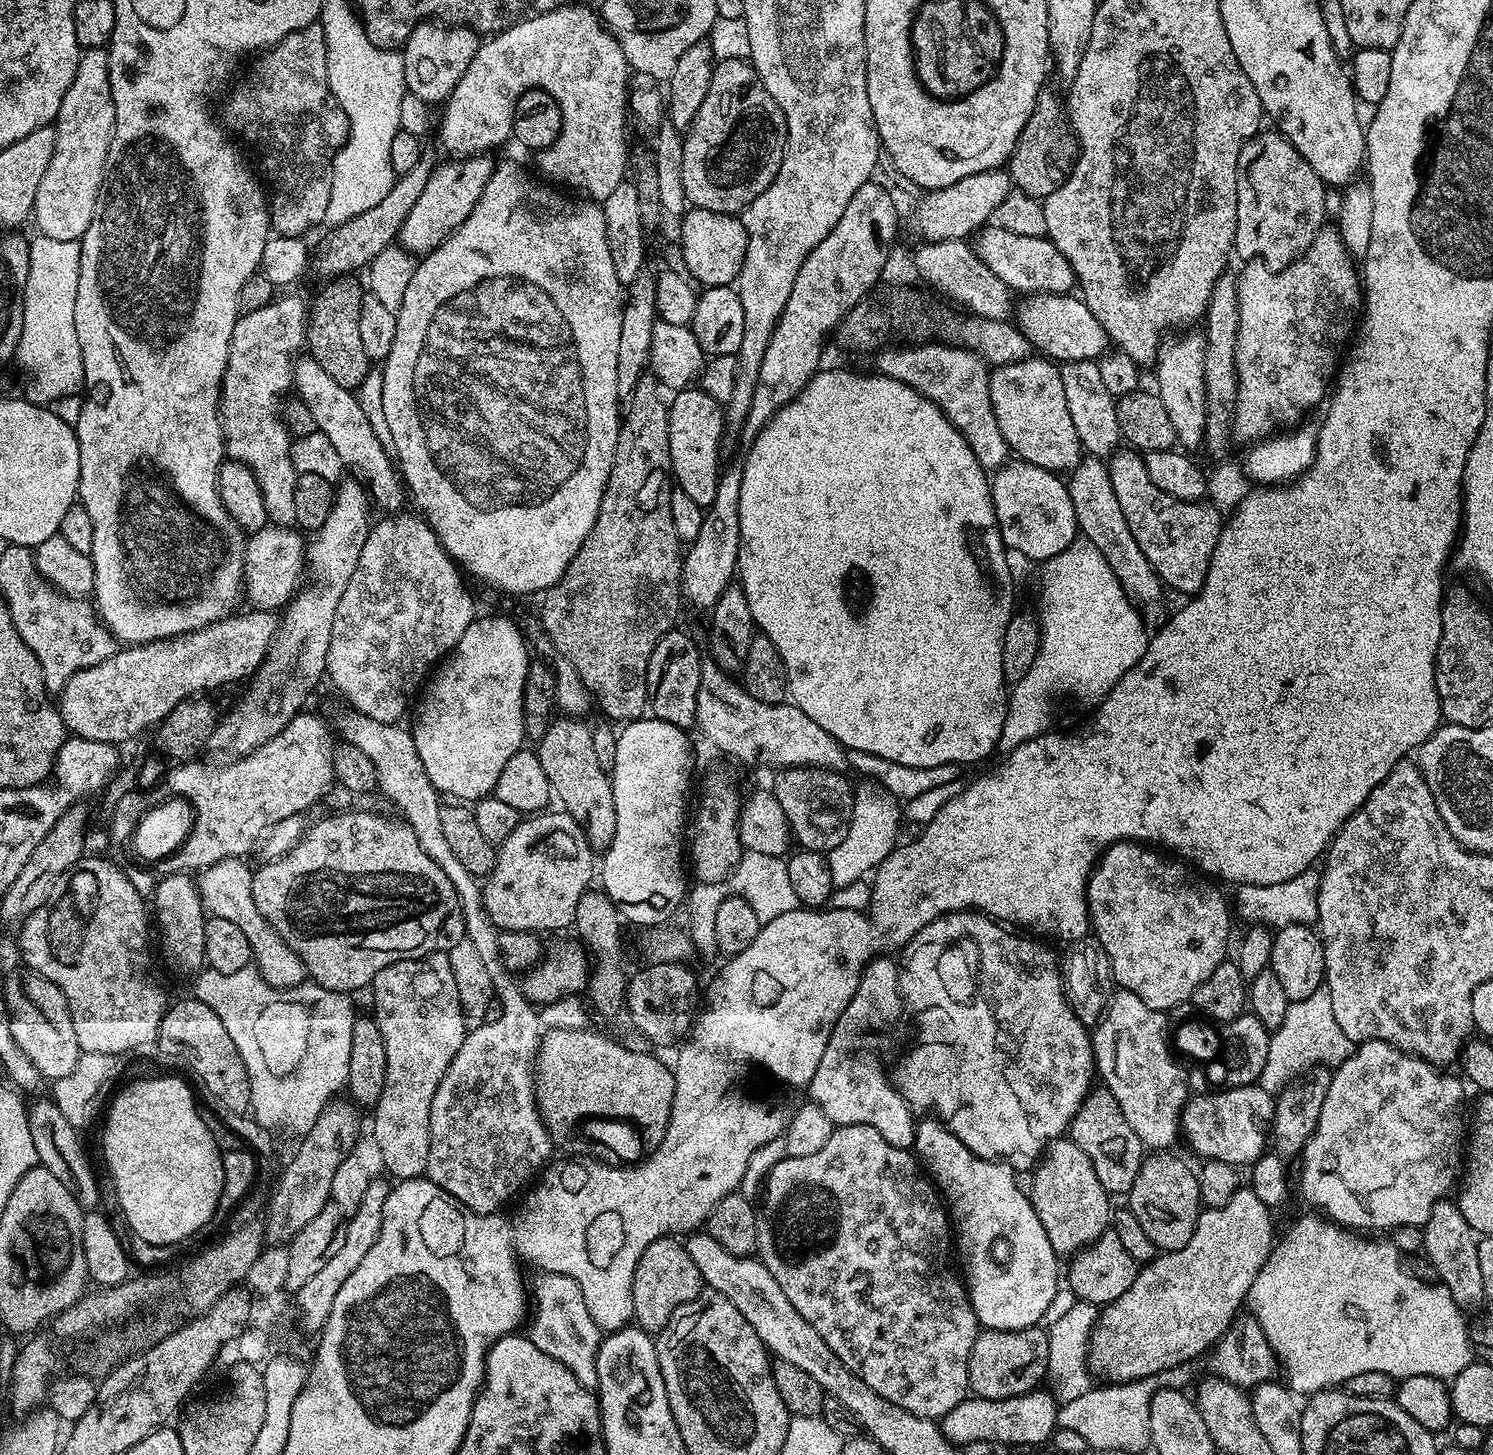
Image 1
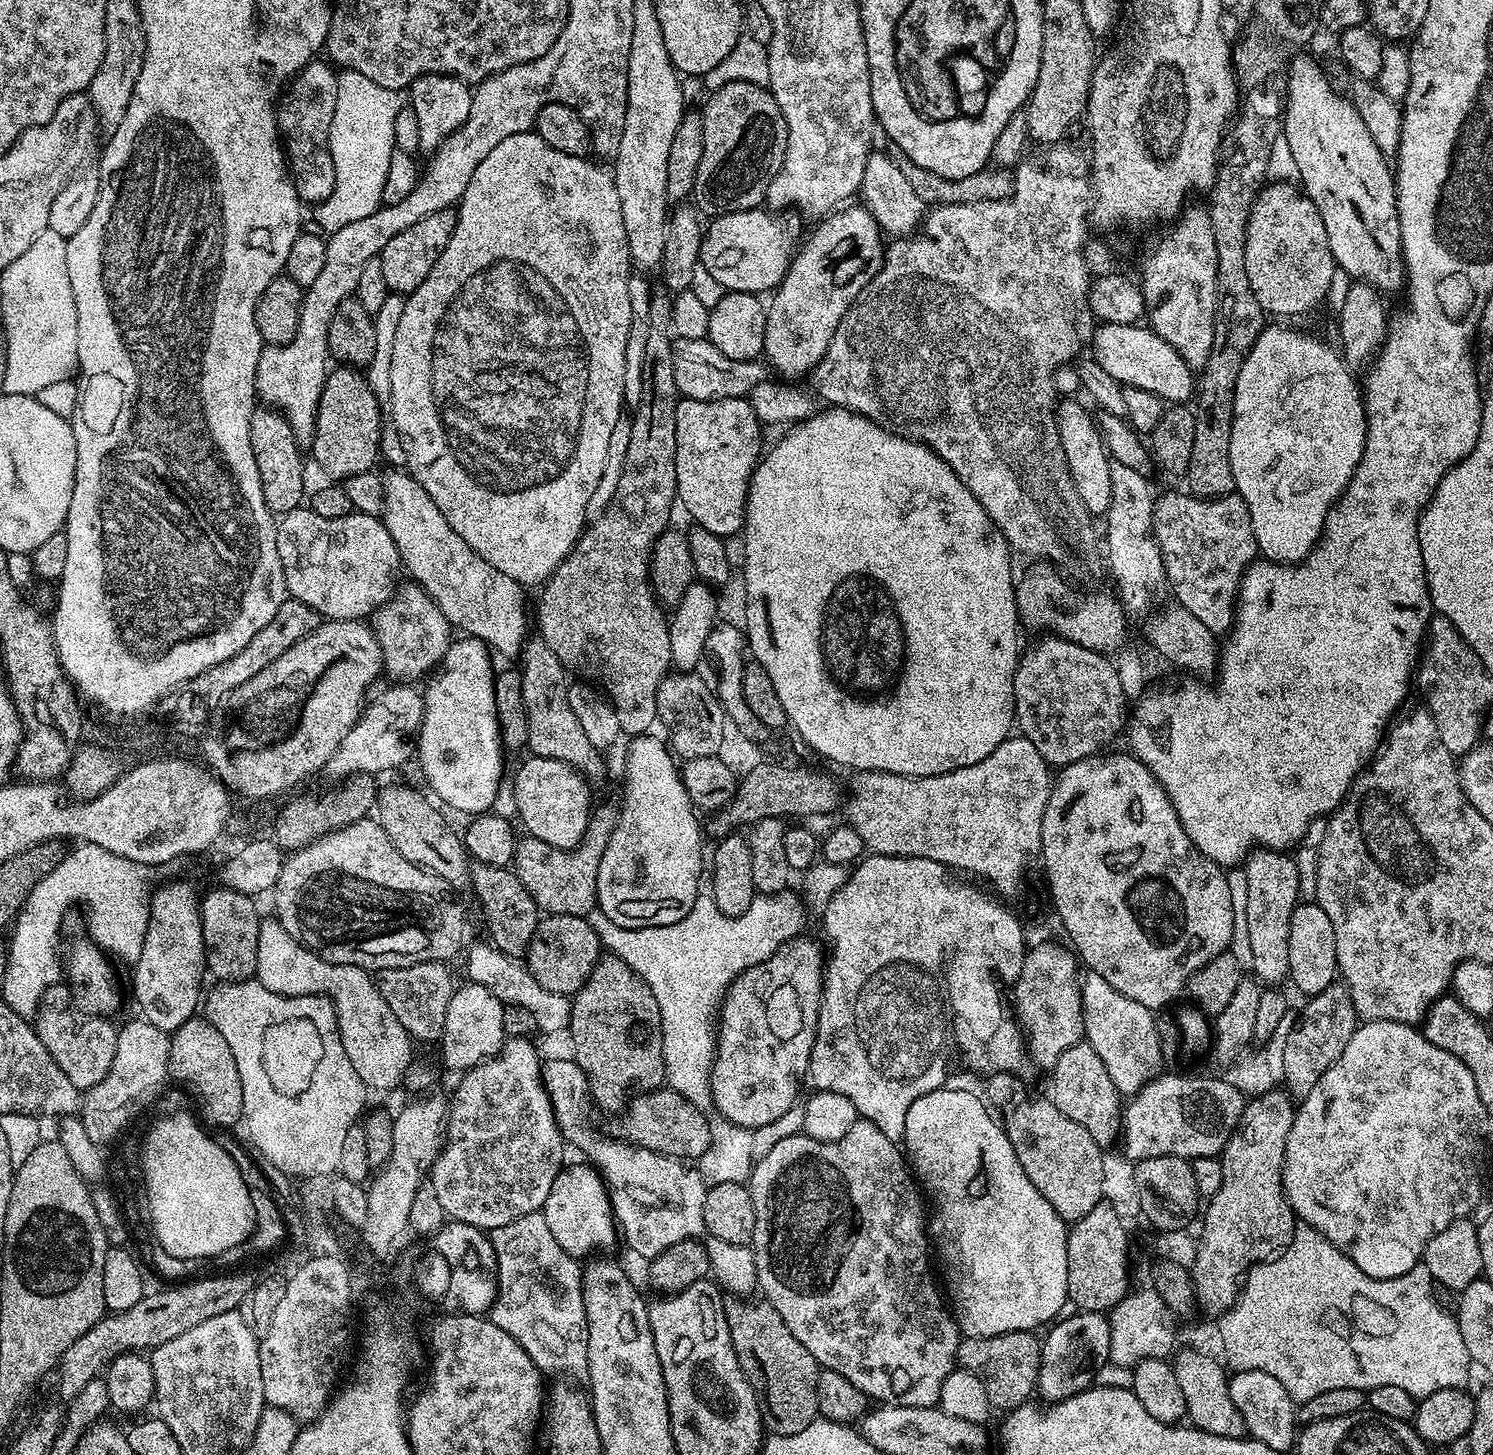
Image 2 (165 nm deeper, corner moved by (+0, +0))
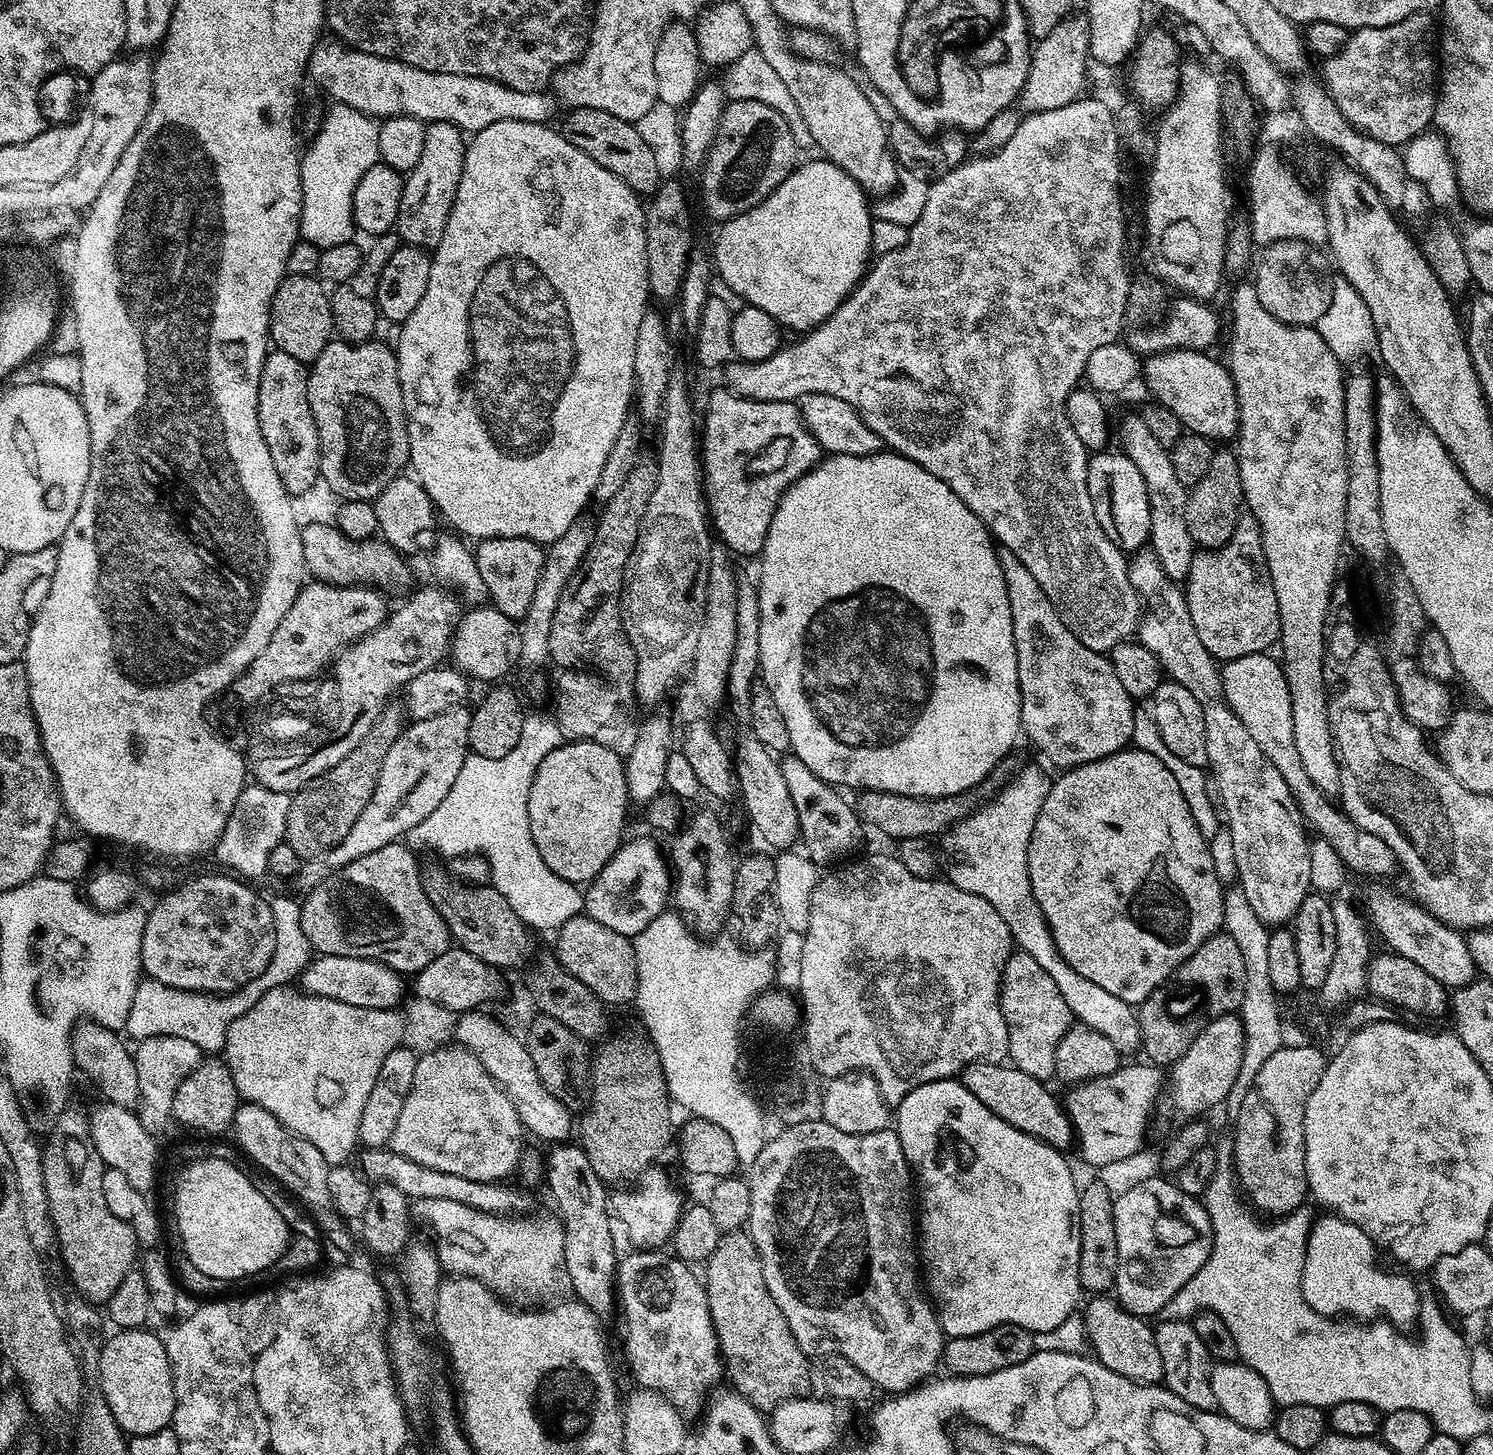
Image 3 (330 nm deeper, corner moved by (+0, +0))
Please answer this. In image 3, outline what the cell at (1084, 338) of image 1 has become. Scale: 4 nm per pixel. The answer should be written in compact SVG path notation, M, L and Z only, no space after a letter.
M1182 348L1149 355L1142 364L1142 380L1156 395L1153 396L1155 403L1174 410L1191 435L1205 436L1213 442L1228 442L1240 431L1236 387L1231 371L1210 355L1207 351Z

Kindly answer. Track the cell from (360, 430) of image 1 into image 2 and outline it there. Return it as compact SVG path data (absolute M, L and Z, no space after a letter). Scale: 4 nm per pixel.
M407 471L392 472L383 477L384 482L384 511L382 519L386 530L390 532L390 538L394 538L394 546L400 551L401 565L408 568L409 577L414 578L415 583L430 594L430 598L446 614L448 623L453 629L459 630L465 636L473 636L487 644L493 653L501 652L504 656L519 657L524 650L524 642L529 639L528 624L530 628L530 612L524 609L525 589L514 578L506 578L502 570L494 570L486 558L474 554L458 533L442 518L442 510L434 506L434 498L422 490L420 483Z

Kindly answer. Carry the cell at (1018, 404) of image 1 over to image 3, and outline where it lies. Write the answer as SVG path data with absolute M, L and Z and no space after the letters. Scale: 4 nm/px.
M1110 451L1093 455L1089 459L1086 486L1090 490L1090 502L1094 502L1094 518L1098 518L1098 526L1102 526L1102 530L1106 530L1106 538L1110 538L1110 542L1114 542L1114 546L1118 546L1121 552L1135 554L1149 543L1151 534L1150 499L1147 497L1141 471L1134 466L1134 462L1124 455L1123 451Z

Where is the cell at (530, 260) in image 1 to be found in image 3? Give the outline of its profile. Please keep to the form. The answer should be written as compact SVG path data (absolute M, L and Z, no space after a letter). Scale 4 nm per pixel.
M507 120L506 122L494 122L494 126L486 126L486 130L475 133L467 141L464 149L464 165L462 166L462 182L458 182L458 194L454 194L454 206L450 210L450 222L446 222L446 231L442 233L442 242L431 253L432 265L430 266L430 282L426 282L426 294L422 294L422 302L414 309L414 314L406 318L399 325L400 341L394 344L396 361L398 362L398 378L402 386L402 398L406 406L406 418L408 419L408 464L414 473L414 478L430 494L432 505L437 513L444 516L453 524L455 531L461 537L473 536L473 541L489 540L490 538L530 538L535 544L547 546L554 543L575 520L581 519L584 507L588 499L593 499L598 478L602 474L602 466L606 466L606 458L618 439L618 430L630 419L630 405L634 400L636 379L634 378L634 342L638 342L638 326L642 326L644 313L649 311L650 293L648 290L648 267L646 266L646 218L644 217L645 205L641 197L618 178L618 174L610 174L606 166L598 166L594 158L582 154L578 146L570 146L570 142L564 136L563 131L556 132L547 123L535 124L534 122L518 122Z

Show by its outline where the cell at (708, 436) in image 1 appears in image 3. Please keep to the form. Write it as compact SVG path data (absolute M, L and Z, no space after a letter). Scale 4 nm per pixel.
M727 390L710 393L704 408L704 424L702 420L702 491L710 528L719 543L733 557L759 557L782 494L821 459L820 444L804 425L801 409L793 401L748 400Z

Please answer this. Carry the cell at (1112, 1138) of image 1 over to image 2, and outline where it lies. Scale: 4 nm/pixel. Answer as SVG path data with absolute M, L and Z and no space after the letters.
M1081 1042L1062 1050L1058 1062L1050 1069L1048 1092L1046 1099L1062 1114L1066 1114L1073 1122L1081 1124L1090 1138L1098 1142L1105 1150L1111 1149L1112 1143L1119 1141L1122 1136L1122 1093L1110 1082L1110 1074L1102 1058L1094 1051L1094 1046Z

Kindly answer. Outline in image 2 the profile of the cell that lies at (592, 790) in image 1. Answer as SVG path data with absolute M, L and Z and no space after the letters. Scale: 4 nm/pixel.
M529 638L524 642L518 668L522 678L522 702L526 702L526 718L530 726L527 751L534 756L566 762L589 781L602 779L604 756L599 749L590 744L577 715L570 710L570 702L567 701L570 680L562 662L554 658L554 650L550 650L550 646L546 646L544 640Z

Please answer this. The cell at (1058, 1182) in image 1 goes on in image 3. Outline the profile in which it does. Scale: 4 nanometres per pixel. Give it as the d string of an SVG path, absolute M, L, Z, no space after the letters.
M976 1060L973 1064L967 1064L958 1079L966 1086L966 1090L970 1090L970 1094L974 1094L974 1098L978 1098L978 1102L982 1102L982 1106L986 1106L986 1110L990 1110L994 1114L998 1114L998 1118L1010 1122L1010 1126L1046 1142L1051 1148L1068 1150L1068 1147L1073 1147L1074 1133L1065 1105L1061 1101L1060 1104L1056 1101L1055 1094L1048 1089L1049 1085L1045 1081L1030 1078L1030 1074L1022 1074L1022 1070L1013 1068L1011 1063L991 1064L985 1060Z

